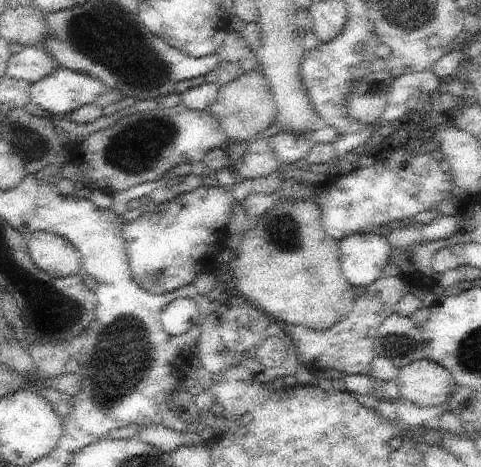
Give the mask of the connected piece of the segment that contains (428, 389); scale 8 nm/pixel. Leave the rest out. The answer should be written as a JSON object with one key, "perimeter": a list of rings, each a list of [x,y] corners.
{"perimeter":[[[428,358],[412,362],[405,368],[400,369],[400,374],[398,374],[395,381],[400,387],[401,399],[422,408],[446,406],[454,392],[454,388],[457,386],[452,374],[446,368]]]}

